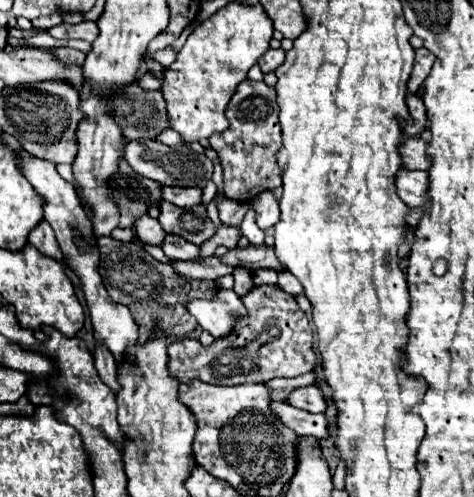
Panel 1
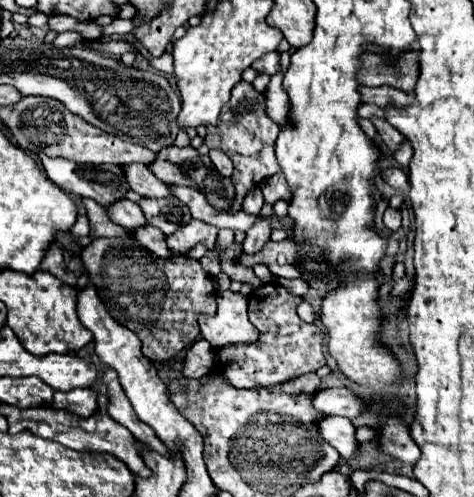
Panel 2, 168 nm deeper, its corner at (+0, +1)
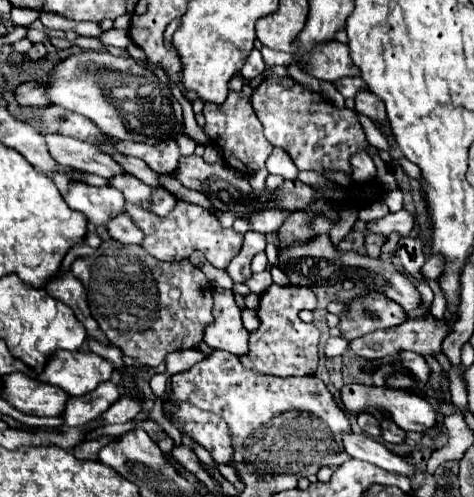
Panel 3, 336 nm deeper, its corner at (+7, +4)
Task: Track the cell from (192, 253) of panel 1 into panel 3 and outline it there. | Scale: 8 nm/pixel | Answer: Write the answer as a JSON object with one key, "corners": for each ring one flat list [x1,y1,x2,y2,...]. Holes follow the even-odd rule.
{"corners":[[117,214,117,218,111,218,105,228,109,236,121,244,139,244,143,240,141,230,137,230,127,214]]}

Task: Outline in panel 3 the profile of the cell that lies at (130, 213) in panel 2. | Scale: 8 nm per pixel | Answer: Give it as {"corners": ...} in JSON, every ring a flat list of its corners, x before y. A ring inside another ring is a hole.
{"corners":[[69,182,69,190,63,200,77,212,83,212,89,222,105,226,113,216,123,212,125,198,119,190,105,186,87,186,83,182]]}

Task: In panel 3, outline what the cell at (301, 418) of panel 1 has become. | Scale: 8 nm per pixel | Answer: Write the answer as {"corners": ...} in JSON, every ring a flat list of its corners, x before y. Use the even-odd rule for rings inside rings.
{"corners":[[343,434,343,444,345,452,357,460,365,460,369,464,379,466,381,470,401,474,407,478,415,476,415,470,411,464,401,460,397,454,389,452,381,442,373,440,371,436,365,434]]}

